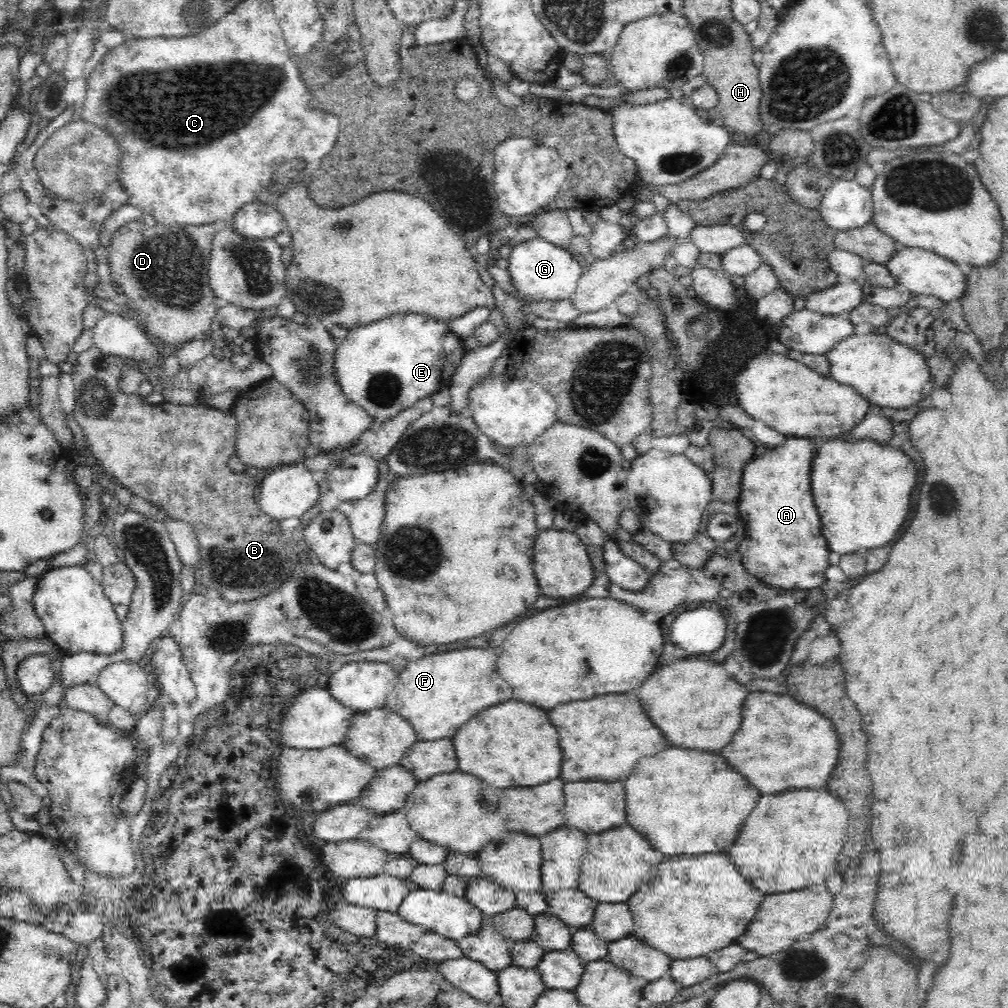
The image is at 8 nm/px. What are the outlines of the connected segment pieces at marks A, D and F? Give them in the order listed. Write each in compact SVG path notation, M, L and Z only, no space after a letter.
M787 438L782 446L768 448L762 456L756 456L744 466L740 496L733 506L745 522L748 536L740 543L742 564L748 574L760 582L778 588L780 591L809 591L821 587L828 581L826 570L830 566L830 546L820 534L820 518L814 506L810 484L810 465L815 445L803 438Z
M137 220L129 222L125 224L112 236L110 248L110 271L112 273L112 279L115 283L115 286L122 291L126 296L128 296L128 303L130 306L134 308L138 308L140 314L143 318L142 325L148 332L151 332L160 340L160 342L164 342L164 344L168 344L168 348L166 350L175 350L181 344L192 340L194 337L198 336L206 336L209 334L210 326L212 326L212 322L217 318L218 306L216 306L216 296L212 287L210 287L209 282L209 263L211 260L211 250L212 250L212 242L214 238L214 234L216 233L216 225L217 223L208 223L201 224L198 226L188 225L188 226L164 226L163 224L156 224L155 226L147 226L143 220Z
M466 648L466 650L422 656L410 662L402 674L398 674L397 684L390 691L385 706L402 716L414 728L417 741L453 738L456 730L478 712L514 698L510 684L506 684L506 680L502 680L502 676L496 672L496 660L498 660L498 652L494 648Z

